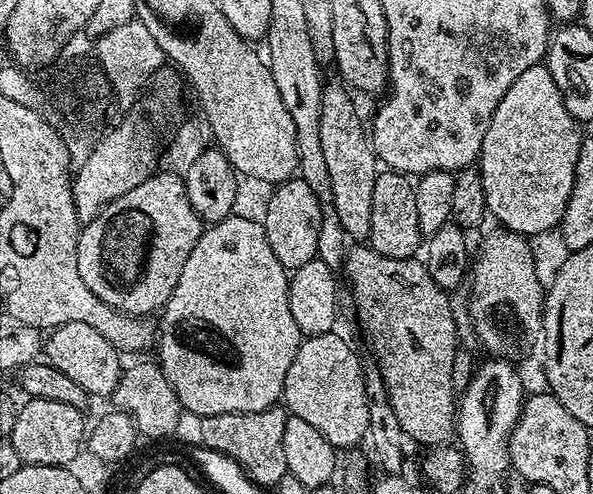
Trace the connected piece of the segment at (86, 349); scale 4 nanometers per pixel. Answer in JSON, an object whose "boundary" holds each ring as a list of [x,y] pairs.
{"boundary":[[[63,322],[63,326],[52,329],[43,340],[43,356],[55,370],[67,374],[78,386],[83,386],[86,397],[112,397],[115,386],[119,386],[119,378],[123,371],[122,353],[95,326],[87,326],[87,322]]]}

